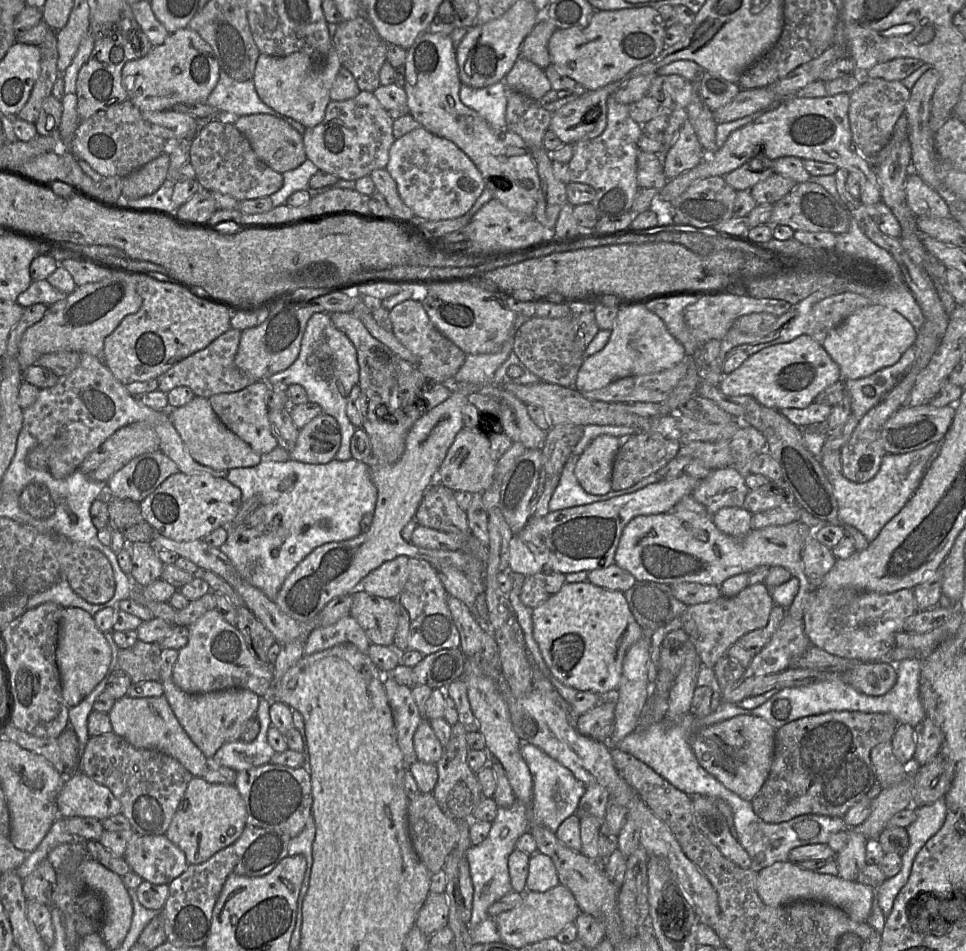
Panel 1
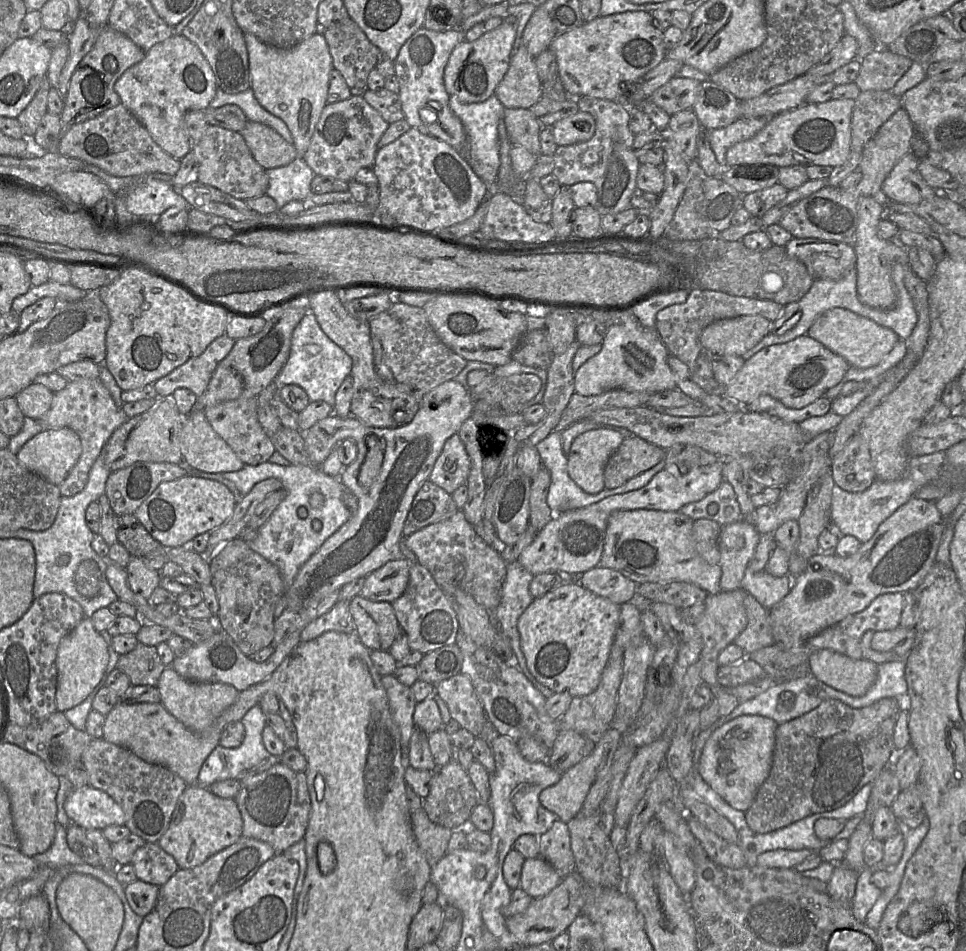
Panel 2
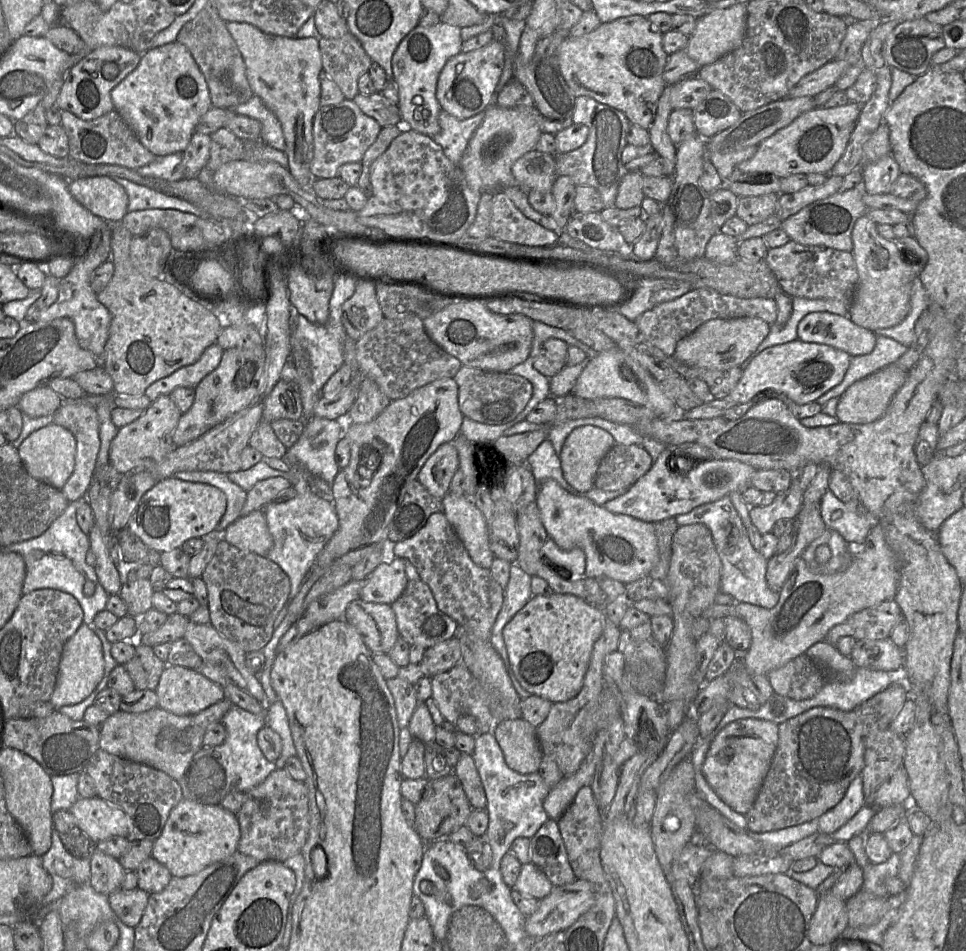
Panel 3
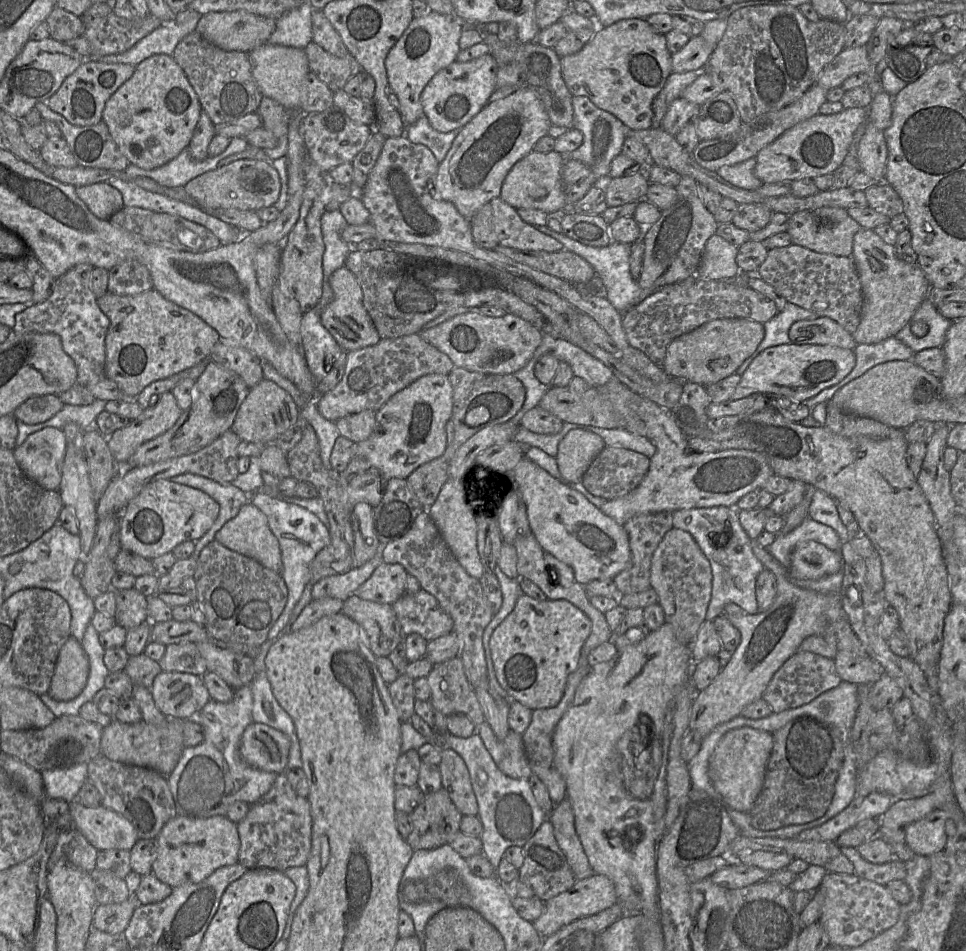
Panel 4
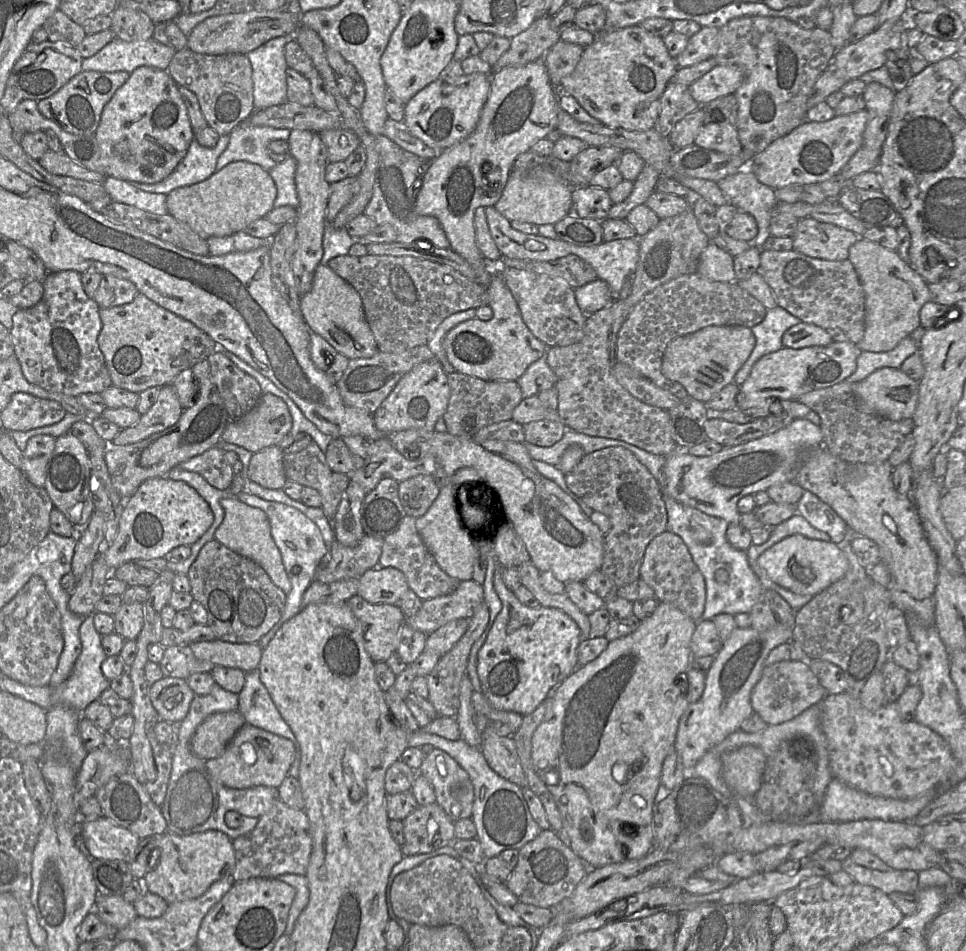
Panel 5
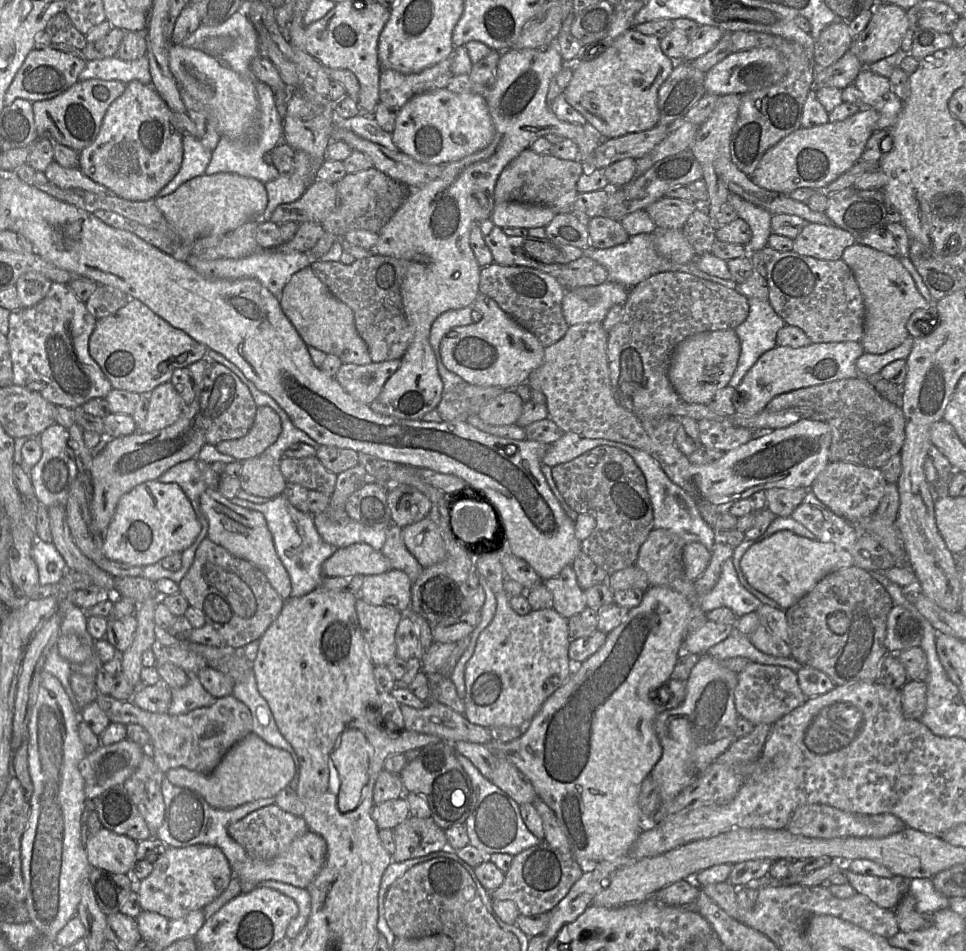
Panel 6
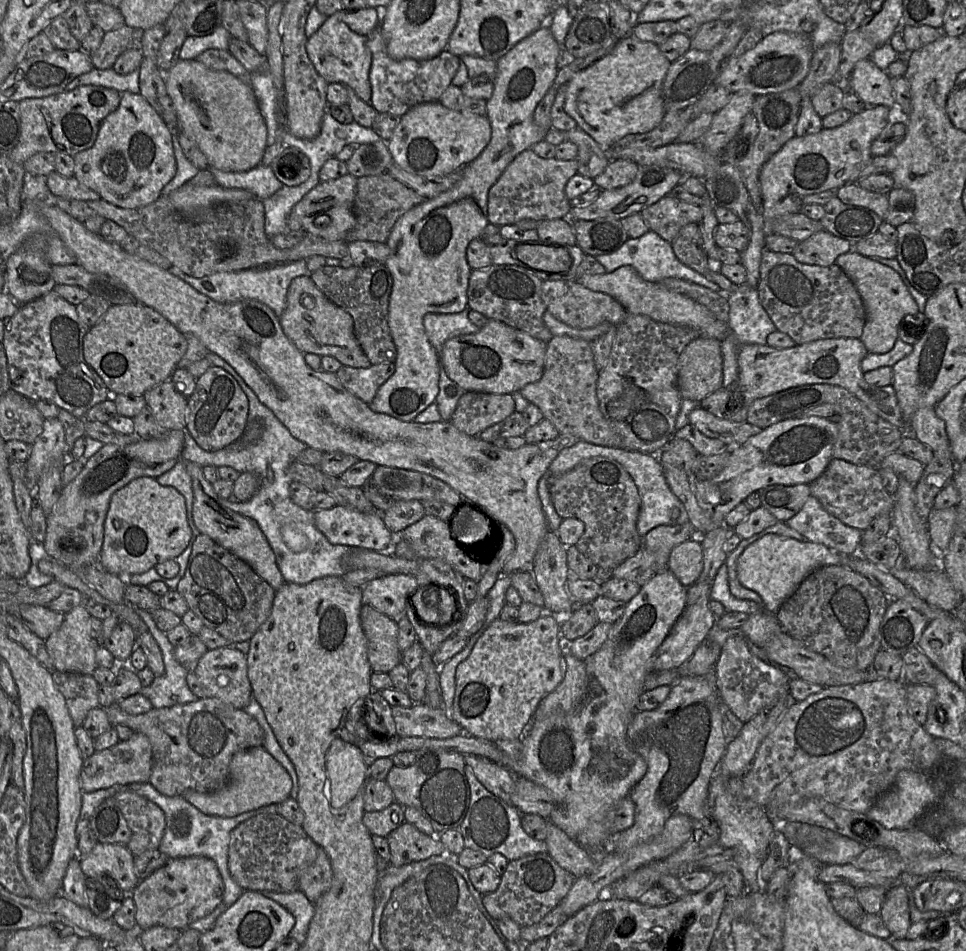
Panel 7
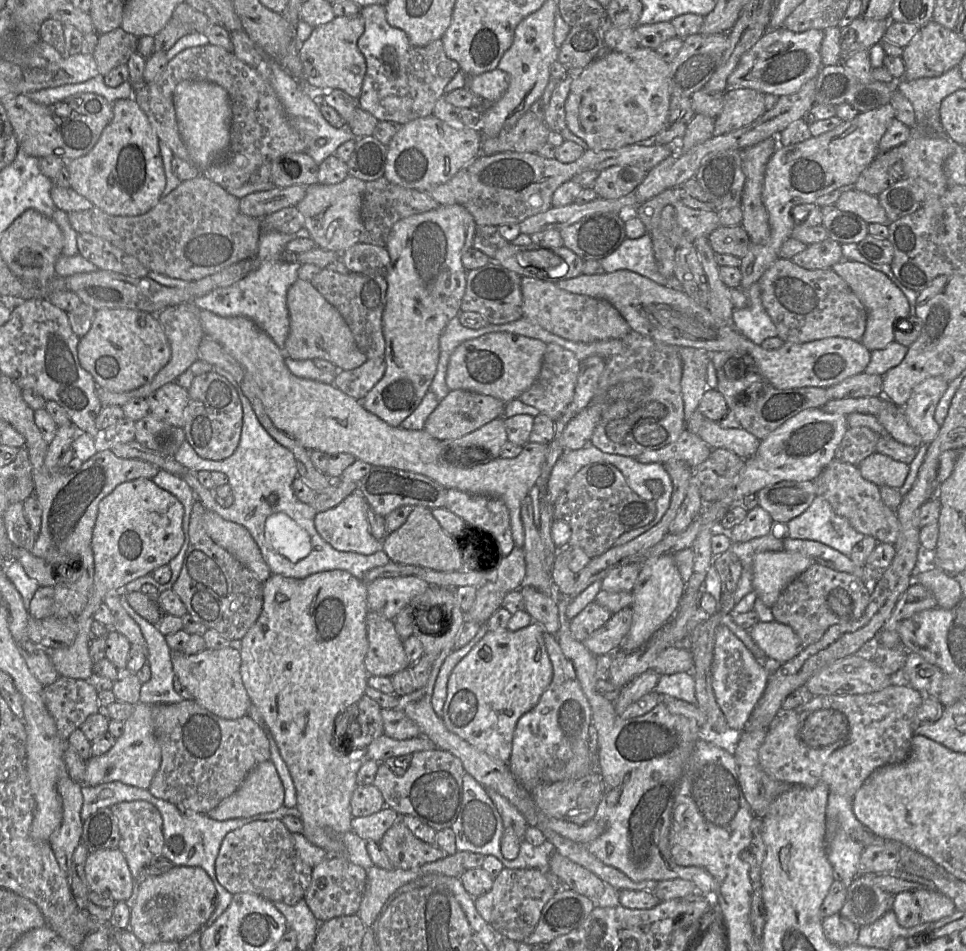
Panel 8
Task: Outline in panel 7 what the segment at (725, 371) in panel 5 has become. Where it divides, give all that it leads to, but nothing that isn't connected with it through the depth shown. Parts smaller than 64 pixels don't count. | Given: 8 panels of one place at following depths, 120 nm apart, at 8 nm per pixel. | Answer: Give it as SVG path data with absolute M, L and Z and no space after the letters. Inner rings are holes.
M697 338L681 352L677 362L678 389L682 399L701 402L723 387L721 341Z

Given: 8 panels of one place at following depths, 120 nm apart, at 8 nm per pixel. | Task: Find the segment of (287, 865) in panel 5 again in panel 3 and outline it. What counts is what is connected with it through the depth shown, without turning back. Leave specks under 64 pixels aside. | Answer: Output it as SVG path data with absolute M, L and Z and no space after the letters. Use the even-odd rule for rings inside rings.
M277 768L264 781L245 792L245 796L246 798L236 814L240 828L237 850L255 858L258 862L284 862L300 853L309 831L308 790L305 783L292 779L285 768Z

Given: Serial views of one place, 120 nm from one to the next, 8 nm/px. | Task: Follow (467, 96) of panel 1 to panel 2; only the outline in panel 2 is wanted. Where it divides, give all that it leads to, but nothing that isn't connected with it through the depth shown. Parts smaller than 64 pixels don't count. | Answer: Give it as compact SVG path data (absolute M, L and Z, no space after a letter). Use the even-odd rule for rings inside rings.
M493 94L486 101L479 103L462 103L455 96L450 96L449 107L461 120L467 135L467 161L476 175L481 178L488 187L488 192L493 195L498 191L497 179L500 167L499 145L502 137L499 133L499 125L504 122L505 107L498 97Z

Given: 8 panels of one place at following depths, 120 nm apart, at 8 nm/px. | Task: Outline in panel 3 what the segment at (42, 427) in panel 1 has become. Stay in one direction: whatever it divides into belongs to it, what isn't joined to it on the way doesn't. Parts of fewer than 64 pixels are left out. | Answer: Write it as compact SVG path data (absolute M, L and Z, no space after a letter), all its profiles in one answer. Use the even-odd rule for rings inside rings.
M63 399L62 405L53 414L53 423L70 430L76 439L74 469L61 490L69 501L78 500L86 495L96 469L96 460L100 449L99 419L96 407L82 404L81 401L74 401L74 399Z

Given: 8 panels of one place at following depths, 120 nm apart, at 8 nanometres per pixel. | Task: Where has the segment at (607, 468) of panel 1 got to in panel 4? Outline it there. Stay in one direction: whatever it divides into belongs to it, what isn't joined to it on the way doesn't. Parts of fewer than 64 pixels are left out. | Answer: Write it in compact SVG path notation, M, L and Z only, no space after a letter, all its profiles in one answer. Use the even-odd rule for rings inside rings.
M570 431L560 442L555 457L563 478L571 485L581 483L590 464L605 447L603 439L593 432Z

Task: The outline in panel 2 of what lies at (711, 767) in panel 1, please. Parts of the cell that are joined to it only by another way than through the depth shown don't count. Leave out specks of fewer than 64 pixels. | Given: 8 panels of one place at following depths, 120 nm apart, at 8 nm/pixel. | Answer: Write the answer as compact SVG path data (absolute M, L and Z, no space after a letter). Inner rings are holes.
M741 715L716 729L702 750L698 770L702 778L733 808L746 812L773 762L778 724L760 715Z

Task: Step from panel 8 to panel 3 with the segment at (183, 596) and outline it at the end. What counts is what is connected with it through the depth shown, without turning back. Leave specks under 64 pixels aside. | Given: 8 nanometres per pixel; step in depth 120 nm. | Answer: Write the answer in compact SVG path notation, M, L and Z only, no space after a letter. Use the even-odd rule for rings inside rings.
M223 539L201 578L207 586L210 624L247 653L262 650L272 638L274 621L290 593L284 570L268 557L239 549Z

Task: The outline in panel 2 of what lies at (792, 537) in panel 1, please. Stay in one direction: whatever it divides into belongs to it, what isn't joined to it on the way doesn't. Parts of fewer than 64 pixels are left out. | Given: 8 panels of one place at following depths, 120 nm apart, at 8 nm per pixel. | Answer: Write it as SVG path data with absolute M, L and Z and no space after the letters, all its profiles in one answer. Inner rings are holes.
M615 511L608 519L598 566L616 570L637 584L682 581L702 588L709 595L718 594L721 592L721 566L707 563L698 554L692 535L693 523L694 520L680 511Z

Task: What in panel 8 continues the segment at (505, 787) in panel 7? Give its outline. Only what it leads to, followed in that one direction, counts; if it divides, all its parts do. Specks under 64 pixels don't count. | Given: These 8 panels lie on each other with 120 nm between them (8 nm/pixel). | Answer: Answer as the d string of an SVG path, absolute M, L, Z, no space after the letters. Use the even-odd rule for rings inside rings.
M493 789L487 791L503 820L502 855L508 860L513 860L518 856L521 843L525 840L525 833L528 828L527 820L506 797Z

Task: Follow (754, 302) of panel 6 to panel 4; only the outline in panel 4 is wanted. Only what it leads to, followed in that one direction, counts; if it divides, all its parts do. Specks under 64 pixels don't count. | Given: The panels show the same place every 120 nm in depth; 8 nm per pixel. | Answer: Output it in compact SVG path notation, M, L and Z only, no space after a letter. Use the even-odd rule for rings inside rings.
M787 302L783 310L778 311L774 317L763 323L764 337L762 341L754 353L735 372L741 376L752 360L766 348L790 343L788 330L794 322L815 318L817 318L817 315L814 312Z

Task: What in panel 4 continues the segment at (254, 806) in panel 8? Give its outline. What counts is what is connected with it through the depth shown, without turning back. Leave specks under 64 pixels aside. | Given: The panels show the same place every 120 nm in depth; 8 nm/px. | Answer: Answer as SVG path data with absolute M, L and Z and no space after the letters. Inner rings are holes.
M252 722L244 730L239 753L248 765L279 774L287 770L290 741L288 737L266 724Z

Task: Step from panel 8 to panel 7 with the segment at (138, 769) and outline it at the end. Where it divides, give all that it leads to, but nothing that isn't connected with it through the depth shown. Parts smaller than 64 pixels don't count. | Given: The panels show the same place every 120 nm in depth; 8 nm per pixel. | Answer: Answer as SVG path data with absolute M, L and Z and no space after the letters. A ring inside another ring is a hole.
M142 733L133 735L116 745L95 751L85 759L79 774L80 784L84 792L93 792L112 786L127 786L132 783L147 783L150 780L153 765L152 747L149 739Z

